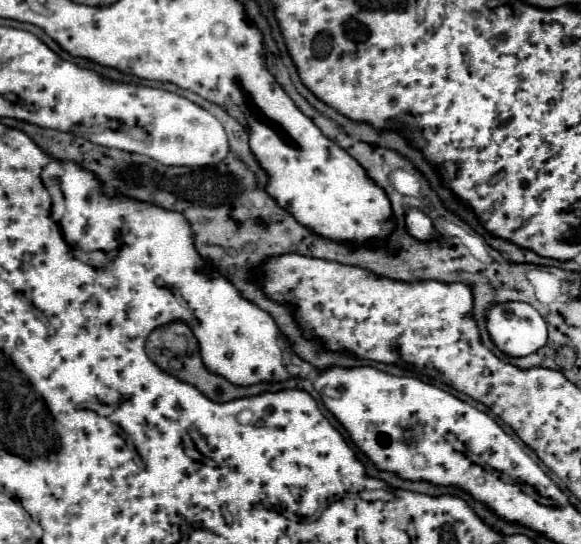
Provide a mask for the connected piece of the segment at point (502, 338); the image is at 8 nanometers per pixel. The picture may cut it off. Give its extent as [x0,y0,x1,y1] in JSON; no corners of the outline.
[488,302,546,358]

